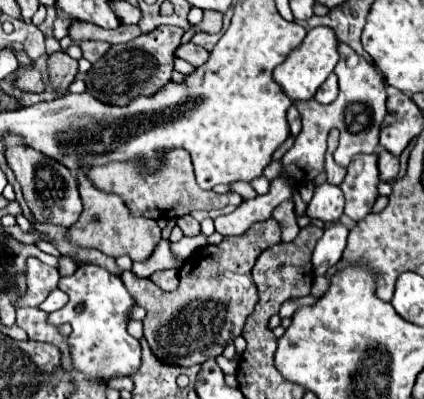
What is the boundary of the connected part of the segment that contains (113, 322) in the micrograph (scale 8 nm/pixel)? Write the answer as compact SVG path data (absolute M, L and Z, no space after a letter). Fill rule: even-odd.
M84 264L72 276L60 278L60 290L64 290L70 300L68 304L52 312L48 320L52 324L68 322L74 330L70 334L70 350L74 366L80 372L96 376L106 382L108 376L128 374L132 376L140 366L140 344L126 330L126 310L136 306L132 294L124 288L120 276L108 272L106 268ZM78 306L84 306L82 312L76 312Z

